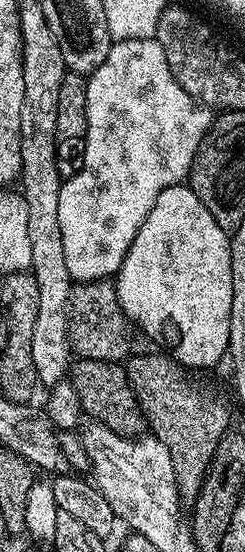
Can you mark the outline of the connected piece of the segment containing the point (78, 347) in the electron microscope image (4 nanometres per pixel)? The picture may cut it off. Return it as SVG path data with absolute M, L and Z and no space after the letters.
M111 281L76 282L72 287L68 339L76 358L123 363L133 353L133 323L128 321Z

